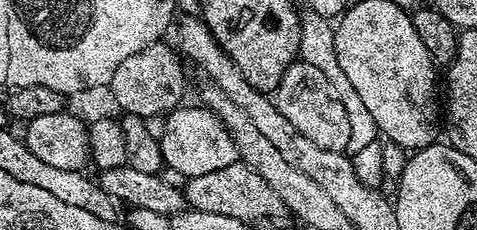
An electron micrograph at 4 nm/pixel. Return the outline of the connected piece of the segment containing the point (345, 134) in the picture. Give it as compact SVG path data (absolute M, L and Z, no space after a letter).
M298 59L283 74L275 93L277 108L281 111L280 119L295 126L303 138L323 146L323 150L345 152L351 137L351 125L343 105L334 96L333 88L323 71L311 66L306 60Z

